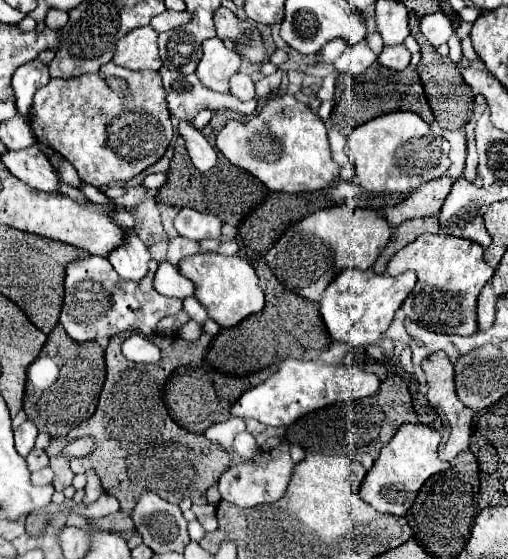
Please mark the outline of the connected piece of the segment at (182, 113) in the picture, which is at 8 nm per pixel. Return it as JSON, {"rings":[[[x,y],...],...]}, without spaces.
{"rings":[[[161,68],[161,78],[165,84],[167,92],[167,102],[169,102],[169,112],[177,116],[179,120],[193,120],[201,110],[211,108],[211,110],[225,110],[231,108],[239,114],[253,114],[257,110],[257,100],[241,102],[239,98],[231,94],[221,94],[213,92],[211,88],[203,86],[195,74],[181,74],[181,72],[171,72],[167,68]]]}

